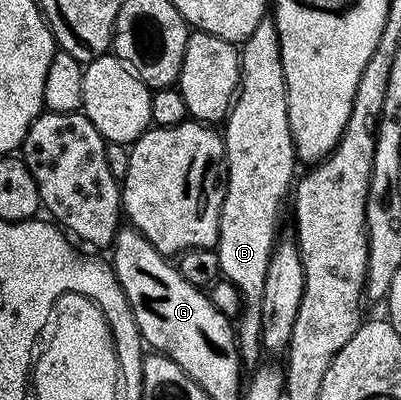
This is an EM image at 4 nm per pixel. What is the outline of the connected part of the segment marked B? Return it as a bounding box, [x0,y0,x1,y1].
[216,18,295,361]

